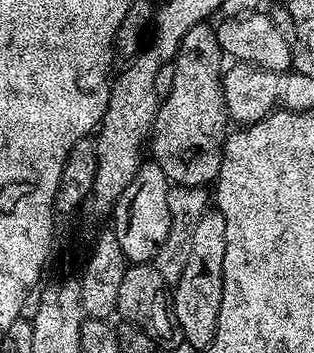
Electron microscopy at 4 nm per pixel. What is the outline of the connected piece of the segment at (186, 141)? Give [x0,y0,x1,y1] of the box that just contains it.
[147,23,231,189]

